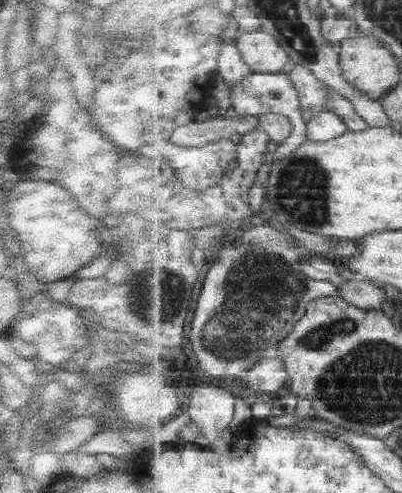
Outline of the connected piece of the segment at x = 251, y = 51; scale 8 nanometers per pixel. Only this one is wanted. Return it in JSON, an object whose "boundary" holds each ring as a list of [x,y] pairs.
{"boundary":[[[263,29],[254,33],[239,33],[236,42],[254,73],[280,74],[292,64],[289,50],[274,34]]]}

